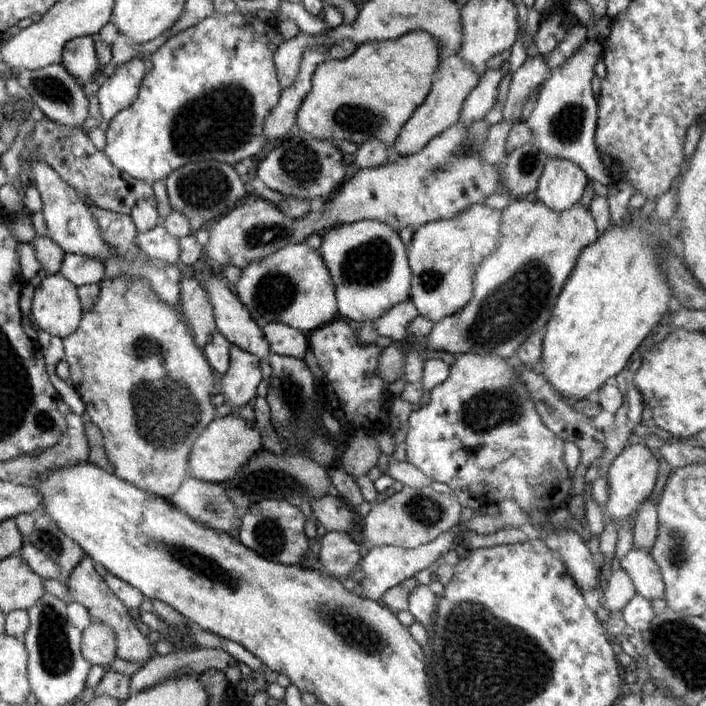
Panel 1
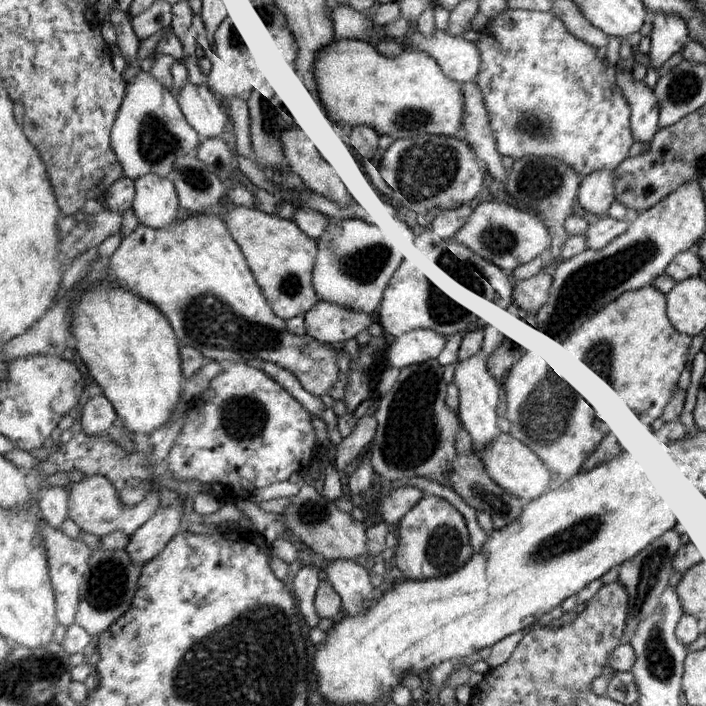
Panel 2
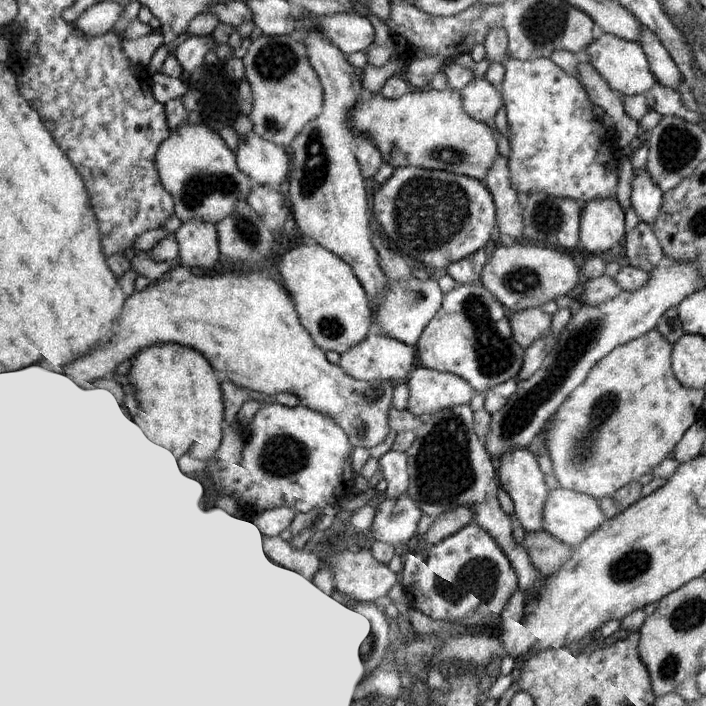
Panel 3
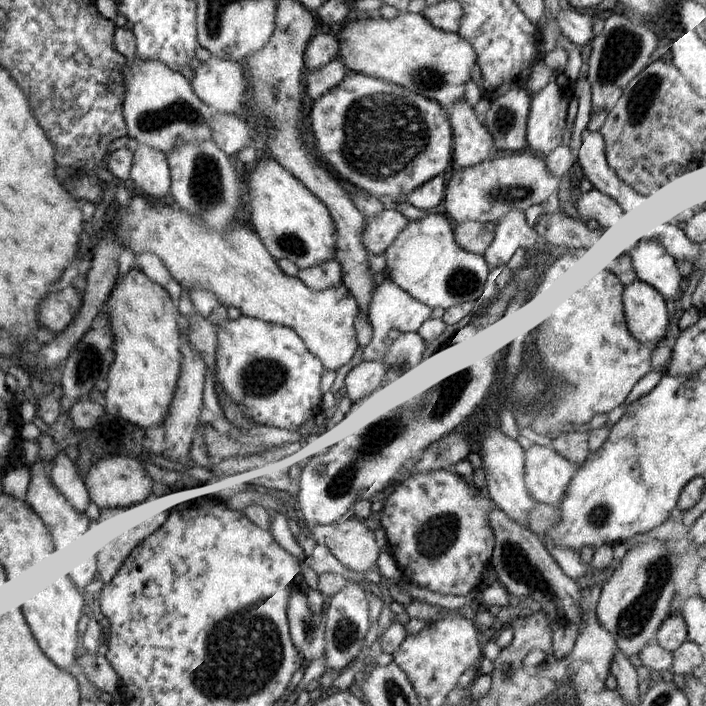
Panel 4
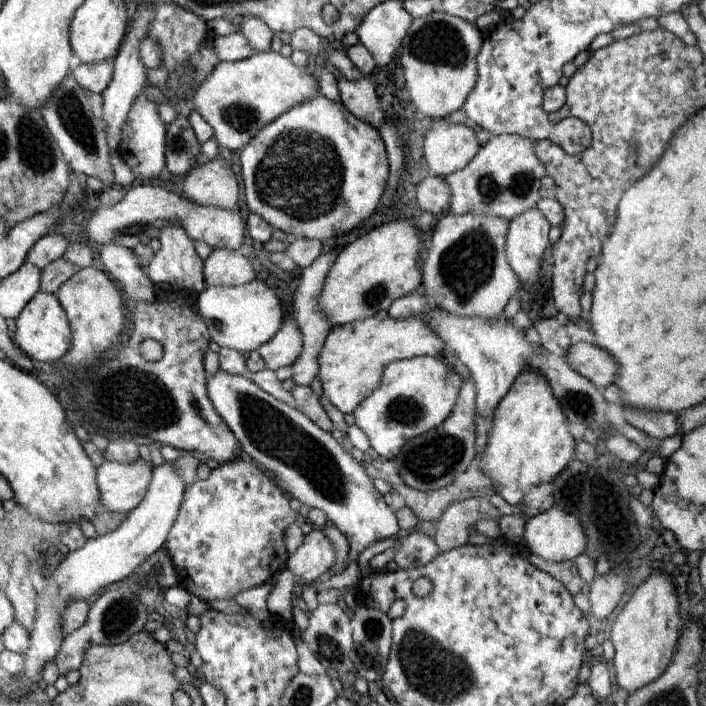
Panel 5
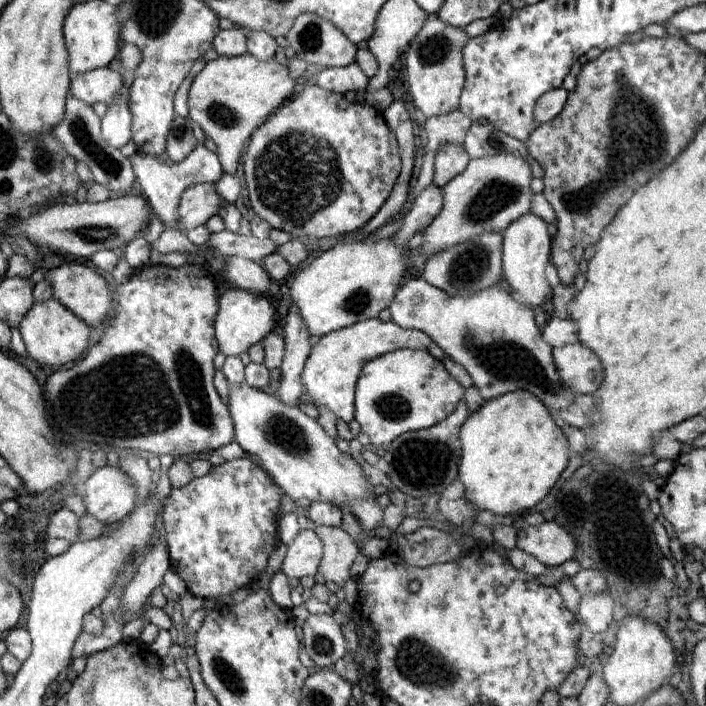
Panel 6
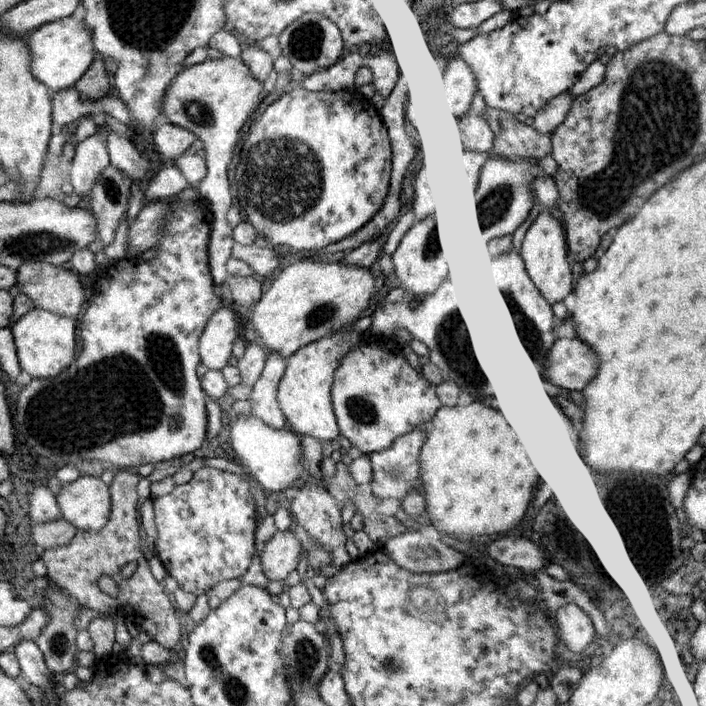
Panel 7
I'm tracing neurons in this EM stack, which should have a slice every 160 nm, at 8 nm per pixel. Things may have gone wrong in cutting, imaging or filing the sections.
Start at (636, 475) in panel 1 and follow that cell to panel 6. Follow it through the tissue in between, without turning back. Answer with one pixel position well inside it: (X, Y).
(551, 543)

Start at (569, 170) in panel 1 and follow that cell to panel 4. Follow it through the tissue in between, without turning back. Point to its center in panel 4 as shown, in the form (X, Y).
(150, 173)

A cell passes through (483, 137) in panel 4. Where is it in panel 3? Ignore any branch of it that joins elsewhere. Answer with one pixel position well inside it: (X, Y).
(508, 214)

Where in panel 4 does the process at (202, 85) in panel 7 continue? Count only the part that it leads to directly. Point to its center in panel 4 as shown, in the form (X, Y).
(407, 52)

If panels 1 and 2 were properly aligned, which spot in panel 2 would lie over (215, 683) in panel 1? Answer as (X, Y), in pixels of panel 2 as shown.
(495, 692)

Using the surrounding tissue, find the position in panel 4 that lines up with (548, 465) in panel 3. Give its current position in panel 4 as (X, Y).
(507, 417)

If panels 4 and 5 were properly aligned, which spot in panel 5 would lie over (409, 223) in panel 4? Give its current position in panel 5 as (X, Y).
(278, 261)

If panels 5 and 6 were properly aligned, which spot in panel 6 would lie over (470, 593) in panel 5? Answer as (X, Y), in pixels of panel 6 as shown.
(470, 593)

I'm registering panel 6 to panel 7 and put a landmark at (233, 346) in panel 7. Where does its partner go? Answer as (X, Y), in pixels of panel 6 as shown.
(250, 339)

